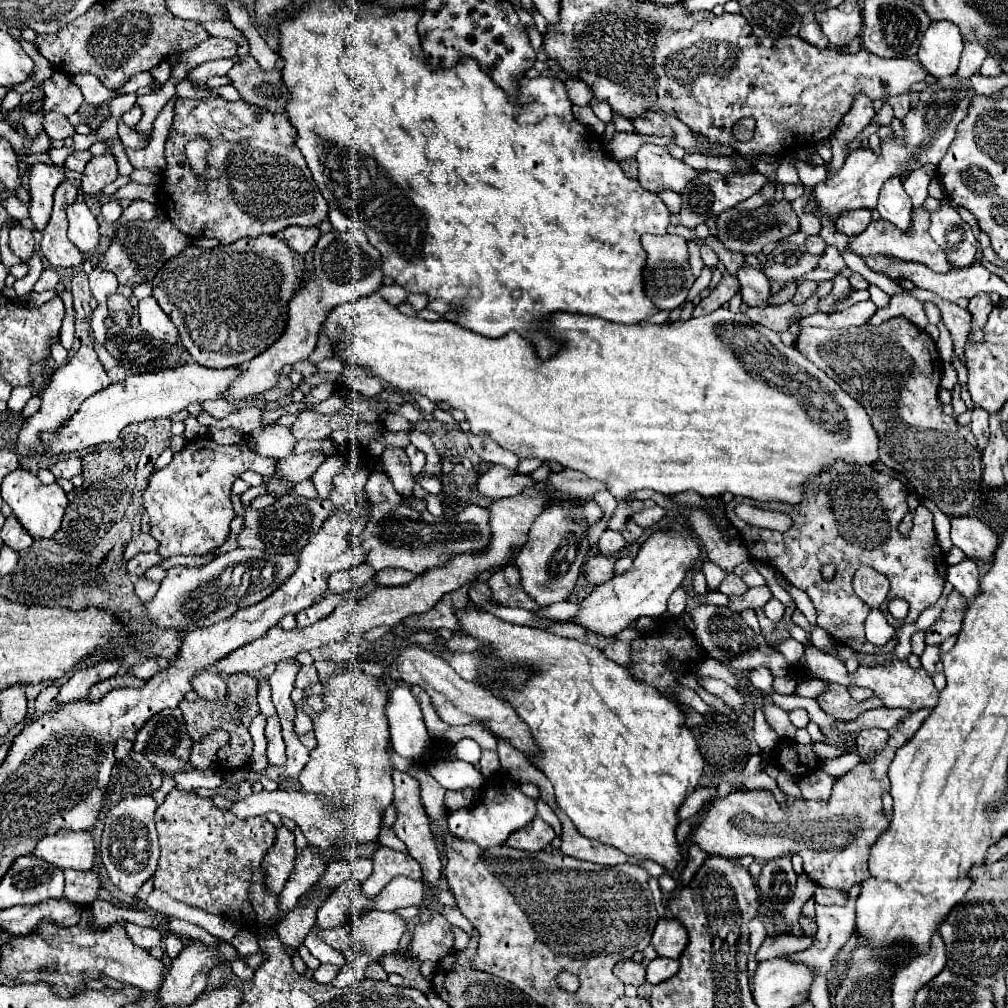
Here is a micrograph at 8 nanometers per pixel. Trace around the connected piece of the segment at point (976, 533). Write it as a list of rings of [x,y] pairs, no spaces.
[[[977,516],[951,518],[951,540],[965,552],[967,558],[987,562],[997,550],[997,534]]]

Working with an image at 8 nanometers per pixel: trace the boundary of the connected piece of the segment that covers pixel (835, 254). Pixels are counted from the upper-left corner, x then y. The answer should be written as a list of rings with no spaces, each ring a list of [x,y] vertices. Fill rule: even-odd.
[[[827,246],[825,252],[821,254],[819,258],[819,268],[825,268],[829,272],[839,272],[841,268],[845,268],[845,262],[843,262],[843,256],[839,254],[839,250],[835,246]]]

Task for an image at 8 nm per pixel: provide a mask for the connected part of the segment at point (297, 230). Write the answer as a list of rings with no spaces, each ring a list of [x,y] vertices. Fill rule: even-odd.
[[[289,226],[289,228],[283,230],[281,236],[285,238],[287,246],[289,246],[293,252],[297,252],[297,254],[305,254],[305,252],[309,252],[309,250],[317,244],[321,232],[319,232],[319,228]]]

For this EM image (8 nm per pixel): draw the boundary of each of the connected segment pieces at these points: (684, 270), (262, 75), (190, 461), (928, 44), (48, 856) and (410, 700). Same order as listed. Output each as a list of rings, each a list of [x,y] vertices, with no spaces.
[[[645,234],[643,238],[643,248],[647,252],[647,262],[645,262],[645,294],[655,302],[659,310],[673,310],[681,306],[687,298],[687,292],[691,290],[695,278],[691,274],[691,284],[689,284],[689,262],[687,262],[687,242],[681,236],[673,234],[663,234],[663,236],[653,236]]]
[[[253,56],[237,58],[235,66],[227,72],[227,76],[247,104],[255,104],[271,112],[285,110],[289,92],[285,86],[281,86],[281,74],[263,72]]]
[[[209,436],[191,440],[181,452],[173,456],[173,462],[159,472],[153,472],[143,494],[143,506],[151,516],[151,536],[161,542],[159,554],[163,558],[171,556],[201,556],[219,548],[231,532],[231,520],[235,518],[233,506],[229,502],[231,484],[241,472],[253,470],[263,476],[267,494],[283,496],[293,490],[293,482],[277,482],[273,478],[275,458],[261,456],[251,438],[245,436],[239,444],[221,446]]]
[[[931,22],[919,44],[919,62],[931,76],[951,76],[959,66],[963,50],[961,32],[953,22]]]
[[[63,830],[59,834],[41,838],[35,844],[31,856],[41,858],[57,868],[91,870],[95,858],[95,844],[91,834],[87,832]]]
[[[407,684],[397,686],[389,692],[389,700],[385,704],[385,716],[389,722],[393,750],[407,760],[419,760],[427,750],[427,746],[431,745],[431,738],[421,708]]]

